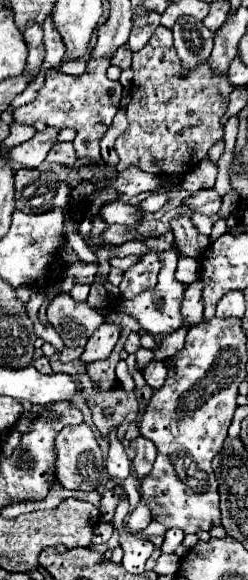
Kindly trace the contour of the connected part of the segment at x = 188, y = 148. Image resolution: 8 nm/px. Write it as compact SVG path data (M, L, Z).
M158 26L152 38L148 40L148 44L142 50L132 54L132 70L134 70L134 80L130 88L130 104L126 106L128 128L114 144L114 150L118 152L118 158L120 158L116 164L116 170L122 172L128 166L136 166L160 178L162 176L182 178L186 172L190 172L190 168L206 160L210 146L224 136L220 118L228 108L228 94L232 92L232 86L226 76L212 74L208 62L200 64L188 78L182 78L180 60L172 46L172 30L164 26Z

